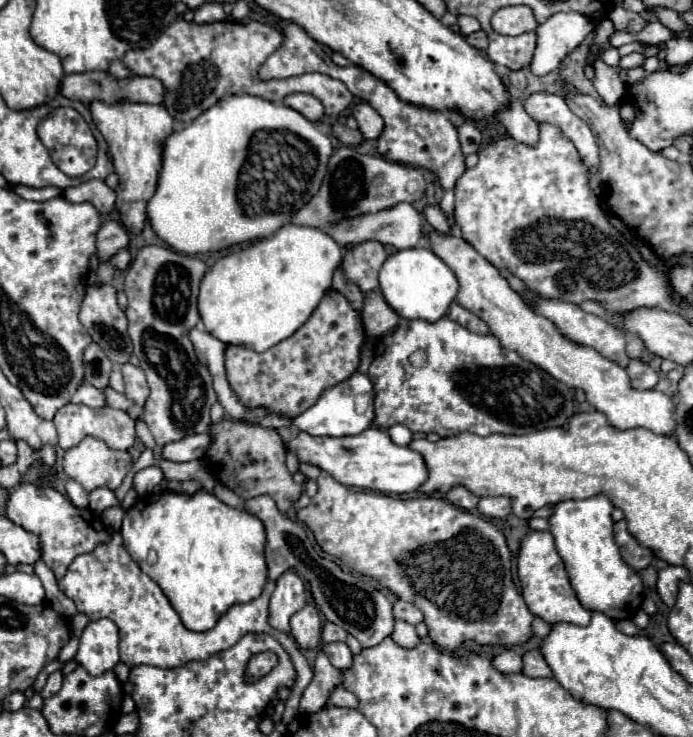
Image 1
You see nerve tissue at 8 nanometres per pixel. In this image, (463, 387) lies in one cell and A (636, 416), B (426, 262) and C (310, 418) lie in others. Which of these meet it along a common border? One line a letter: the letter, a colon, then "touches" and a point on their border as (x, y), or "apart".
A: touches (531, 362)
B: touches (423, 319)
C: touches (373, 397)

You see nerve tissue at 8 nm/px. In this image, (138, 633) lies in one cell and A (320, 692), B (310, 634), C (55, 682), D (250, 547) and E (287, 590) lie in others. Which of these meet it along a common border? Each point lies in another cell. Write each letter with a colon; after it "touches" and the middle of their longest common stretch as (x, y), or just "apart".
A: touches (304, 690)
B: touches (295, 641)
C: apart
D: touches (169, 600)
E: touches (268, 613)

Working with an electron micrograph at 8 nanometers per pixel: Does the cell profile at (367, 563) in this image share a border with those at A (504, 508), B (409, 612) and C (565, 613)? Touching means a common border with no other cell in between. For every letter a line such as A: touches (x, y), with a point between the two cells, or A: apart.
A: touches (484, 517)
B: touches (413, 604)
C: touches (526, 604)

